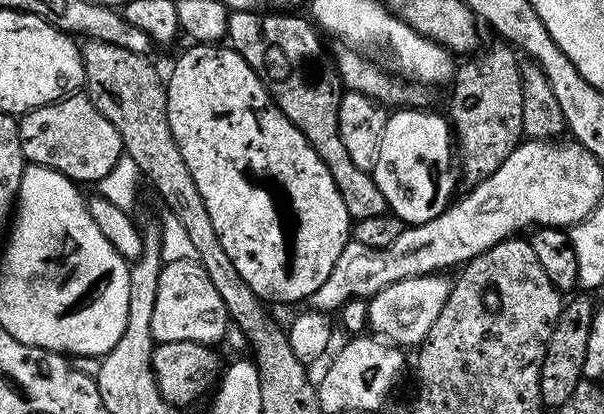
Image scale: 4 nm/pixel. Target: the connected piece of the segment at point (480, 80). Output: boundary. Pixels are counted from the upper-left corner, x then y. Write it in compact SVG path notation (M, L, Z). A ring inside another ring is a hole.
M503 47L492 48L485 56L465 59L468 61L456 72L456 85L452 88L452 101L448 104L447 115L454 133L454 144L458 149L458 168L464 171L465 178L472 186L492 176L494 170L498 170L498 166L502 166L502 162L506 162L506 158L510 158L512 151L525 139L518 56L511 47Z

